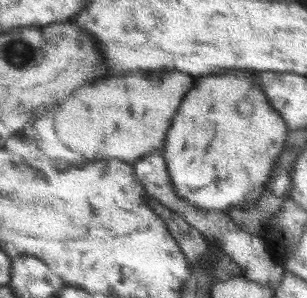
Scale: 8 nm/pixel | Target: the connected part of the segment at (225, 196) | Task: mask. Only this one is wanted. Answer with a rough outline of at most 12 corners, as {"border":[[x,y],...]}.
{"border":[[255,71],[199,76],[161,154],[194,208],[256,203],[289,129]]}

